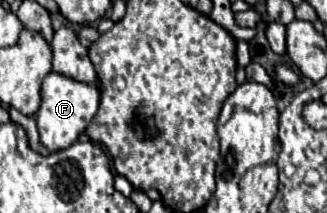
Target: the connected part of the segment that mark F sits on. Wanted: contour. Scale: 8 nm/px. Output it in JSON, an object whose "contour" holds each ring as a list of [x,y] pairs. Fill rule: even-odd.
{"contour":[[[55,71],[49,73],[43,79],[43,85],[41,85],[41,107],[39,107],[37,115],[35,115],[41,143],[49,151],[67,149],[69,145],[73,145],[79,139],[79,135],[87,129],[87,125],[93,119],[93,115],[97,113],[99,97],[101,95],[99,95],[99,87],[97,85],[79,83],[79,81],[73,81],[71,77],[65,77],[65,75],[55,73]]]}

